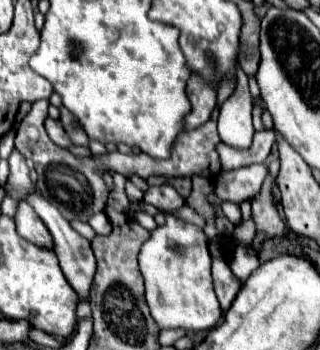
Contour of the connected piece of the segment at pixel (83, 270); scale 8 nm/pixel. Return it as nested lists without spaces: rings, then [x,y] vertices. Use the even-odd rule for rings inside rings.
[[[38,189],[28,193],[24,200],[32,206],[34,212],[44,220],[46,228],[50,230],[50,234],[54,238],[54,244],[56,244],[54,252],[56,252],[56,256],[60,260],[60,268],[62,268],[68,284],[76,292],[78,302],[90,298],[90,284],[92,284],[92,278],[94,278],[94,272],[96,272],[96,258],[94,258],[92,248],[90,248],[90,242],[84,236],[80,236],[76,230],[72,230],[68,220],[58,212],[58,208],[48,198],[44,197]]]

